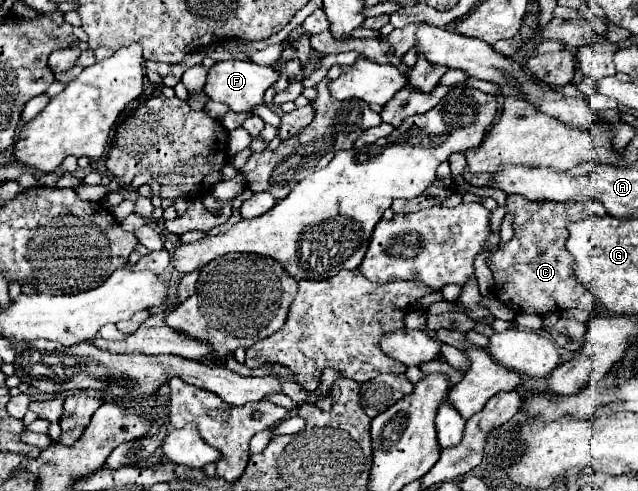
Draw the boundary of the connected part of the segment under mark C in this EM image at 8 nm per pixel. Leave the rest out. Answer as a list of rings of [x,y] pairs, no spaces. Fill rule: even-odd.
[[[508,195],[506,213],[514,217],[512,239],[498,247],[492,255],[494,295],[510,309],[532,315],[548,315],[566,309],[594,311],[594,301],[584,285],[574,275],[572,255],[564,247],[568,239],[568,221],[580,221],[586,217],[585,204],[580,203],[532,203],[522,195]]]

